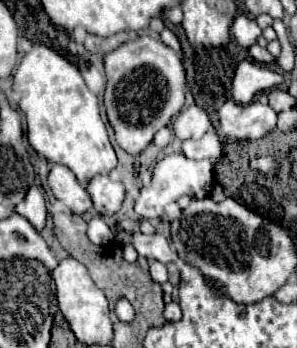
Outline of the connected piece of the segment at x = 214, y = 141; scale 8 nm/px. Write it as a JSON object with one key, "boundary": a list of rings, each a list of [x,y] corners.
{"boundary":[[[207,131],[197,141],[185,139],[182,141],[181,151],[189,159],[217,159],[221,155],[221,133],[219,131]]]}

